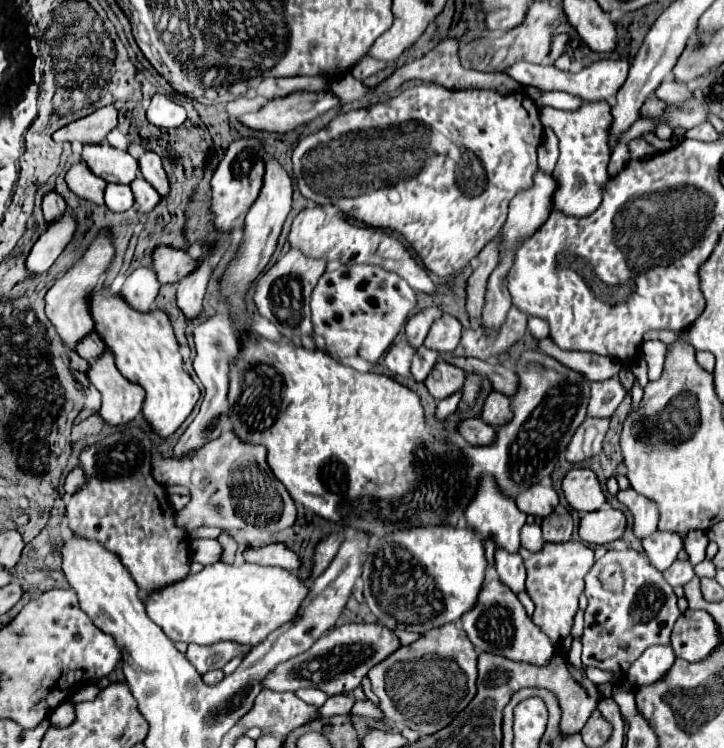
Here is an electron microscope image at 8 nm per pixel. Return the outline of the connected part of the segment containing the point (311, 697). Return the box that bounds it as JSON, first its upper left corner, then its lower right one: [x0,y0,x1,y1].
[294,689,328,707]

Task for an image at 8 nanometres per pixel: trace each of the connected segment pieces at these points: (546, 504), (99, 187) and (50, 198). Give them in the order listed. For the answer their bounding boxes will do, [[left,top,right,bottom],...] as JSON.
[[518,485,558,517],[66,163,106,205],[42,193,66,223]]

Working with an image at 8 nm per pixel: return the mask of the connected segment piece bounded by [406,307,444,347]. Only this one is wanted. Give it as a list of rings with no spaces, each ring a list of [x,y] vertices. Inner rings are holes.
[[[426,307],[426,309],[420,309],[418,313],[414,313],[408,323],[406,323],[406,337],[408,341],[412,343],[412,347],[420,347],[432,327],[432,323],[436,319],[440,319],[444,315],[442,309],[438,307]]]

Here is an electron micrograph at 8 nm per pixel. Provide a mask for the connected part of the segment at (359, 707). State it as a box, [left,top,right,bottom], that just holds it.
[351,700,384,721]

